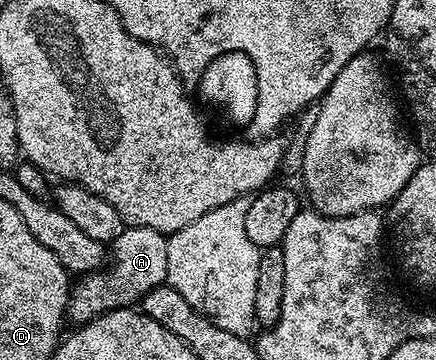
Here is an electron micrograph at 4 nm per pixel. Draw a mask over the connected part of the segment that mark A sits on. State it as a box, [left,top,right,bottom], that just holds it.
[66,227,168,325]

